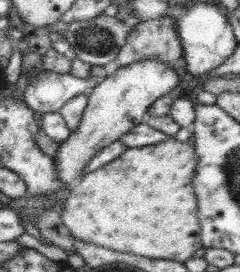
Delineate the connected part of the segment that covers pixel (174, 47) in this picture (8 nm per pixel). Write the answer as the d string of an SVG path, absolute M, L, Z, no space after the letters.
M171 16L140 21L128 33L127 41L119 48L114 66L128 66L133 62L157 58L160 62L175 62L183 55Z

